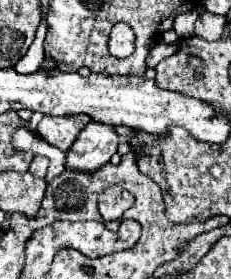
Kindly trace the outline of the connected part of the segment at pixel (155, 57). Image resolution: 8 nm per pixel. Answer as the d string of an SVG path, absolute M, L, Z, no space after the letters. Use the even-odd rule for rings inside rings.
M156 43L146 59L146 67L156 67L162 59L174 55L174 51L178 51L178 45L164 45L164 43Z

